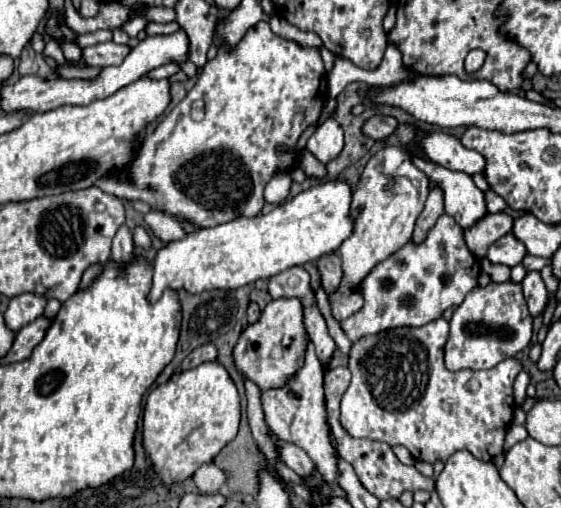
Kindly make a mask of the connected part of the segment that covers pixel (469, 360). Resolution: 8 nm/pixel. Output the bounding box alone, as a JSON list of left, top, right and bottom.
[444,281,532,371]

